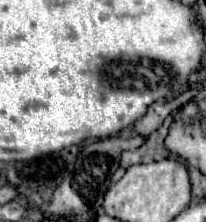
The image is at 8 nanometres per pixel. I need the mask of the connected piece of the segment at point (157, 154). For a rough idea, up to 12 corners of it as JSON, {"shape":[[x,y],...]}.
{"shape":[[168,125],[150,133],[142,147],[122,151],[120,167],[150,163],[168,157],[164,137]]}

